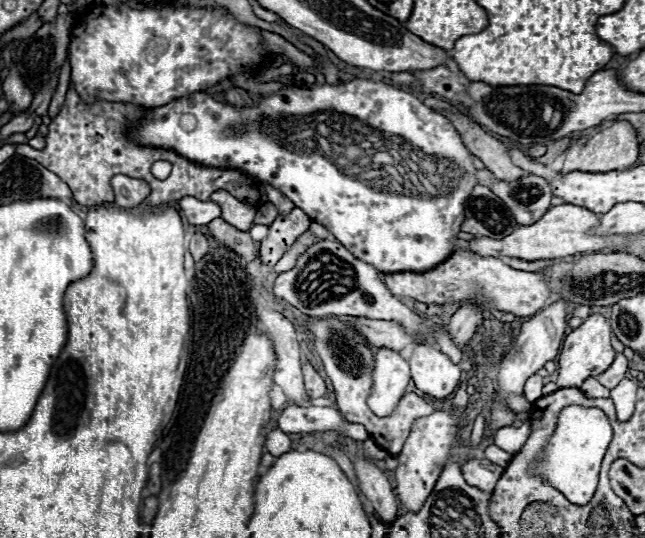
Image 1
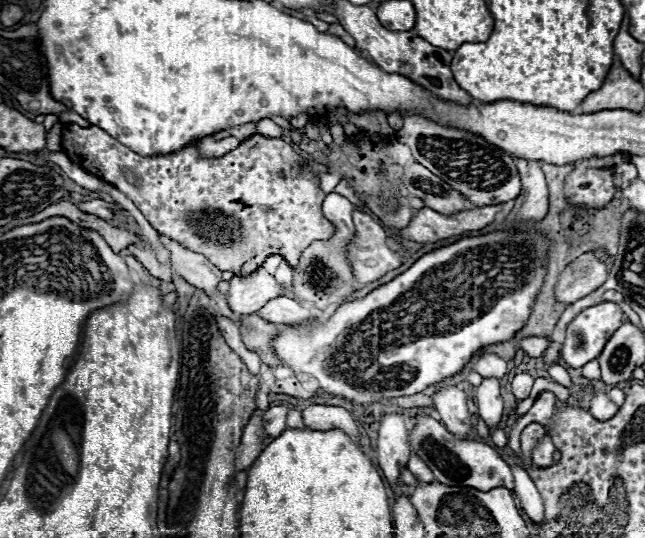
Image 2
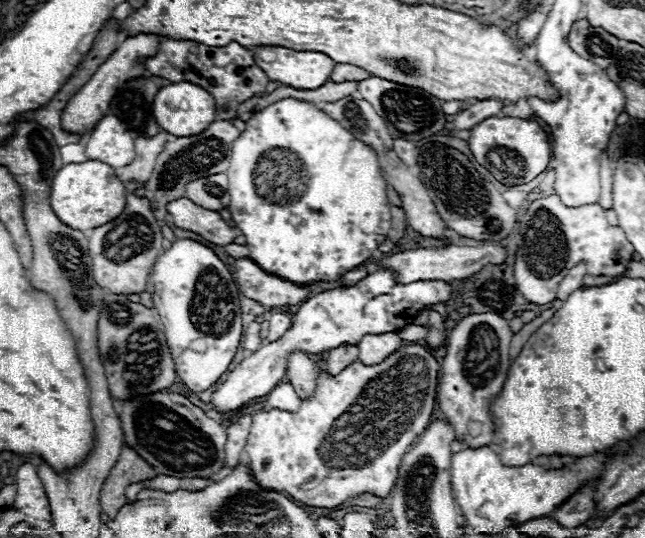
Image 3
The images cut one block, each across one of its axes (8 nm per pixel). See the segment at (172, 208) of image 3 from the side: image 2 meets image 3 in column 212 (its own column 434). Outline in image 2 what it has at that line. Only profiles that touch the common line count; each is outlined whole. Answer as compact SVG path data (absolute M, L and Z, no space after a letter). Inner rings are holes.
M502 204L482 206L474 210L464 210L454 216L444 216L434 212L432 208L422 208L416 218L408 224L408 228L398 230L400 238L414 242L438 242L448 238L458 238L466 234L476 234L494 222L496 214L502 210Z

